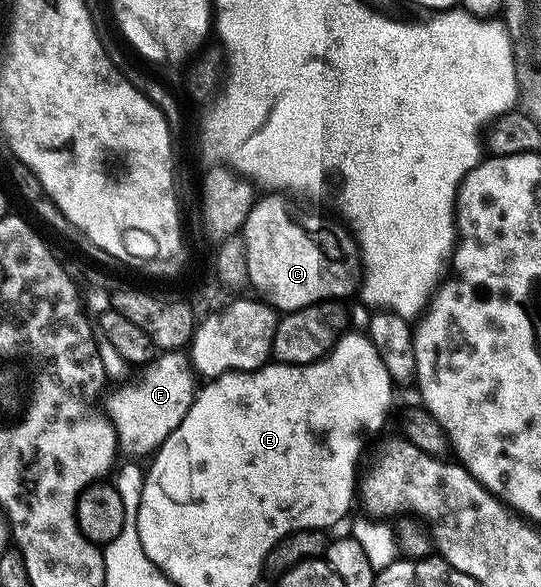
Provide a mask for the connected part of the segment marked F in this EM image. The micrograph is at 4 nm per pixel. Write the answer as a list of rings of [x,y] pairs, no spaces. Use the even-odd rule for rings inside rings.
[[[185,351],[162,352],[155,355],[141,369],[138,380],[130,380],[119,388],[111,387],[105,393],[106,410],[111,426],[117,432],[117,447],[126,451],[130,458],[149,457],[184,422],[184,414],[192,406],[196,395],[196,373]],[[110,392],[110,393],[109,393]]]

